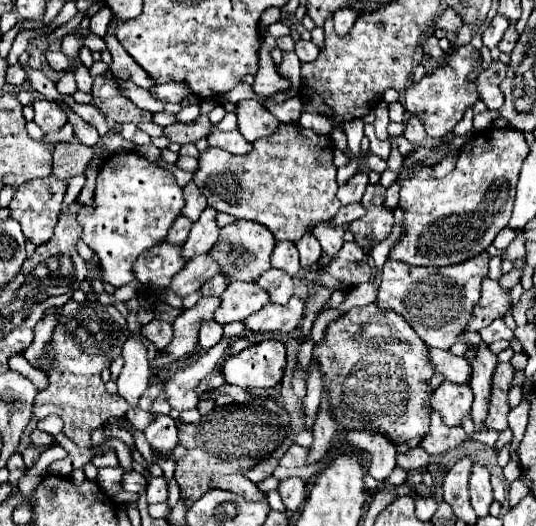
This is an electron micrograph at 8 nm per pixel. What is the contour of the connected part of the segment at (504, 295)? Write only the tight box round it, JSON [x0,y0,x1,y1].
[471,279,513,331]

